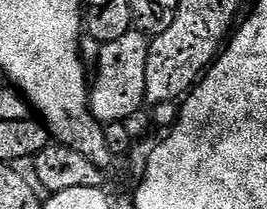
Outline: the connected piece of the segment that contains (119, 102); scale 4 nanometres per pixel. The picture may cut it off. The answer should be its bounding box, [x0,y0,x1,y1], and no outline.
[89,28,150,124]

